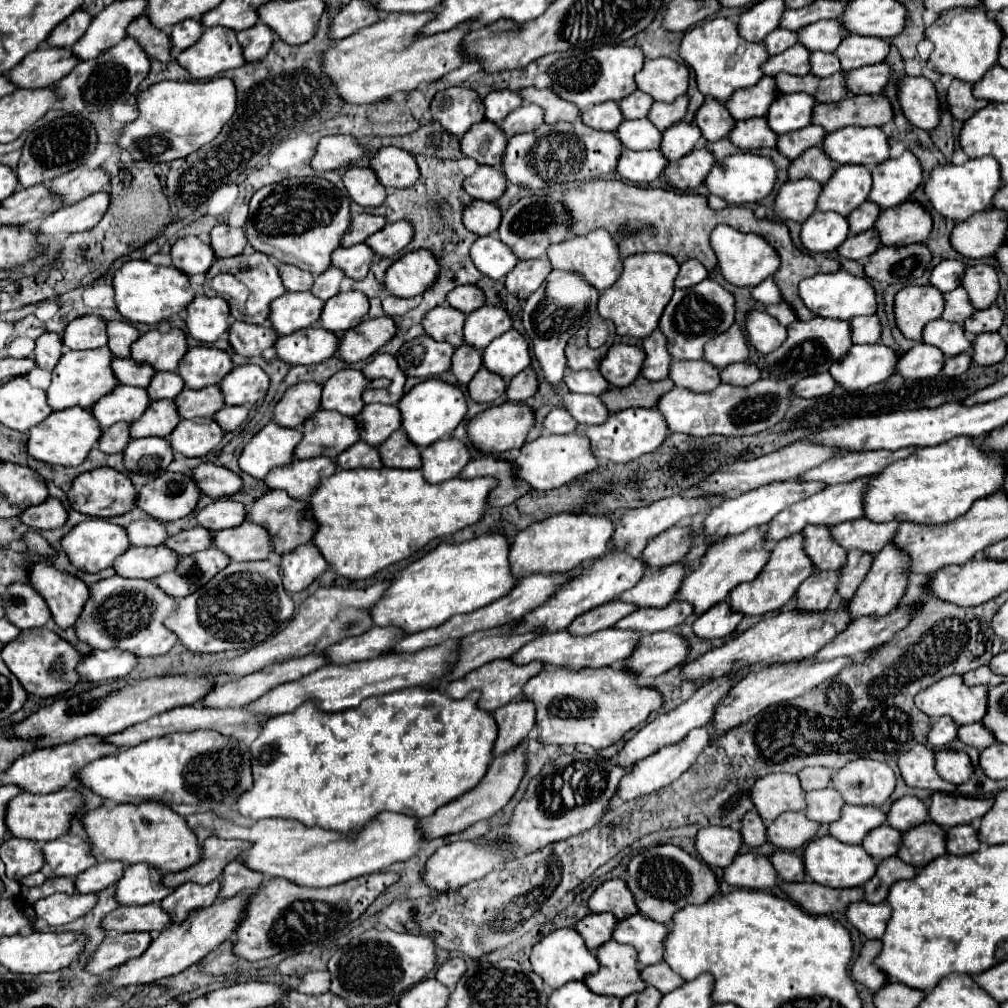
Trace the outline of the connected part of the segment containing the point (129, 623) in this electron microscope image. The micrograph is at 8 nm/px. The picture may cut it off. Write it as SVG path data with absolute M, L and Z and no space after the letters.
M112 575L94 585L102 585L102 603L96 603L94 597L88 599L84 613L76 623L76 633L80 641L88 643L94 649L124 649L132 651L138 657L154 657L168 653L178 637L166 629L164 619L174 613L178 601L164 593L158 585L146 579L128 579Z

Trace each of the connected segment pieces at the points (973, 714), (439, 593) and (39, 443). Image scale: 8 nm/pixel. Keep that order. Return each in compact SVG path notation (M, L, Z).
M950 675L936 681L930 689L920 691L914 701L930 719L950 715L958 725L968 725L984 719L988 709L988 687L968 687L960 675Z
M498 533L482 535L460 545L440 543L422 559L398 571L382 601L370 609L374 627L398 627L402 633L412 635L504 597L516 585L516 577L512 577L508 565L508 545L510 541Z
M64 409L64 411L54 411L46 421L30 429L28 437L28 453L44 463L50 465L64 465L64 467L76 467L80 465L94 443L100 439L102 427L88 409Z

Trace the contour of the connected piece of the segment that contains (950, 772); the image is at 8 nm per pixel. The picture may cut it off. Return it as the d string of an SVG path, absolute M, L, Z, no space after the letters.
M942 749L936 753L936 769L944 781L950 781L954 785L966 783L974 773L970 757L964 751L950 749Z

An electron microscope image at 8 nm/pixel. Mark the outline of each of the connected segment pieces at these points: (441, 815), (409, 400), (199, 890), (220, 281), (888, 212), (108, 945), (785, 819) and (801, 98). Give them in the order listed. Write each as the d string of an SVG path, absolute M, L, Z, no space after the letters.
M522 747L514 749L514 753L506 753L506 757L494 759L492 765L488 767L488 773L482 777L482 781L474 789L470 789L462 797L454 799L452 803L444 805L434 815L418 821L418 829L420 829L422 837L424 837L424 841L432 841L436 837L448 837L452 833L462 833L464 829L468 829L476 821L490 819L494 813L498 813L512 799L512 795L516 793L518 783L520 783L520 779L524 775L524 769L526 769L526 763L524 763Z
M426 379L418 383L416 387L410 389L410 393L402 397L398 407L402 411L402 429L418 447L426 447L438 439L450 437L468 411L466 395L462 393L462 389L440 379Z
M212 881L206 887L188 883L188 885L180 885L178 889L174 889L168 897L162 899L162 909L170 915L172 923L182 923L188 919L188 915L196 909L202 907L210 907L216 897L218 897L218 881Z
M252 253L252 255L236 255L226 259L216 259L212 269L208 271L210 287L230 303L230 311L234 319L254 323L254 325L266 325L270 315L270 303L286 293L286 287L282 285L280 273L276 263L264 255L264 253Z
M916 201L884 209L874 225L882 235L882 245L904 247L924 243L932 231L932 215Z
M106 933L104 941L98 945L94 955L86 961L86 971L92 975L102 975L122 961L140 957L150 945L148 933Z
M786 811L768 823L768 841L780 849L798 849L816 837L820 823L810 821L804 813Z
M808 93L778 95L768 111L770 129L774 129L778 135L784 135L808 127L812 123L812 111L816 103L818 101Z

